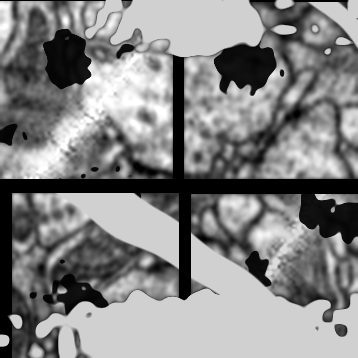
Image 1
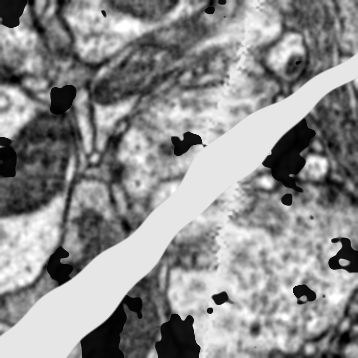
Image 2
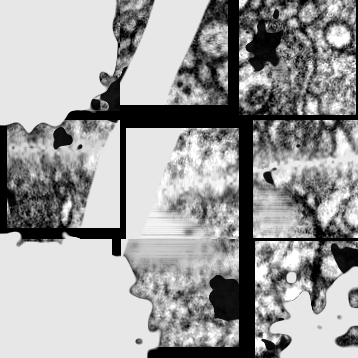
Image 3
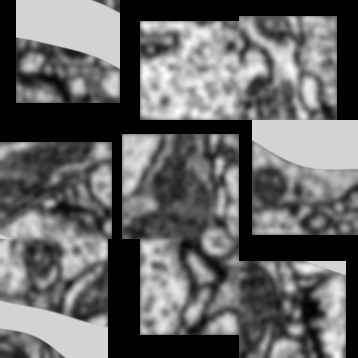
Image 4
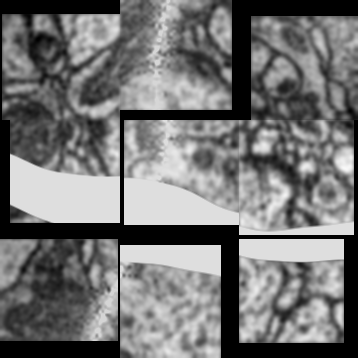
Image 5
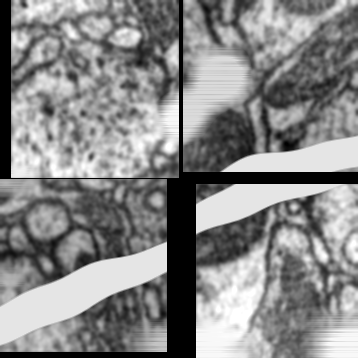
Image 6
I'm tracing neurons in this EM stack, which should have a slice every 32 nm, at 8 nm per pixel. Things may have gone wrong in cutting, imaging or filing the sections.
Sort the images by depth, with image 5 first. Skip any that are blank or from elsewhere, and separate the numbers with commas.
5, 4, 1, 6, 2, 3

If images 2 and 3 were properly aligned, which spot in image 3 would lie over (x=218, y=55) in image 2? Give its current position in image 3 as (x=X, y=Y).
(x=133, y=21)

